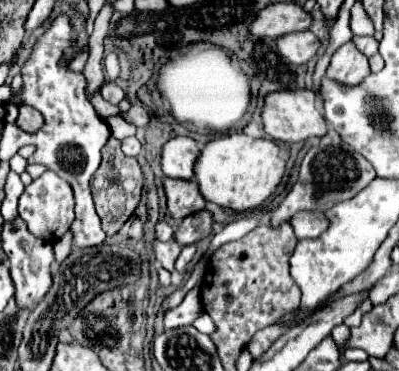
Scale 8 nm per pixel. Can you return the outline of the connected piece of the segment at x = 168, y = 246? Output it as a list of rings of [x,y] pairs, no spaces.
[[[153,241],[153,249],[155,249],[155,259],[167,269],[167,271],[175,271],[175,261],[181,253],[181,247],[177,243],[159,243]]]

